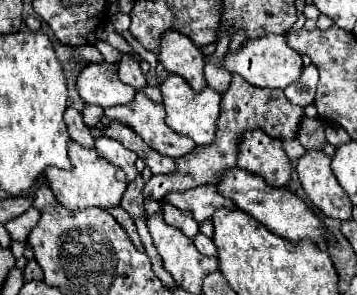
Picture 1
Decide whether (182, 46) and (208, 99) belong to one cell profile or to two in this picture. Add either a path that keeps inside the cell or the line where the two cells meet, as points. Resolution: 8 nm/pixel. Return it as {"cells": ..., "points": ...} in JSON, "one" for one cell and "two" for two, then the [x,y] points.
{"cells":"two","points":[[171,74],[183,77],[195,91],[199,92],[208,87]]}

